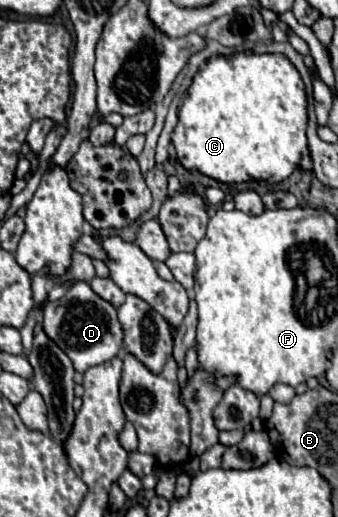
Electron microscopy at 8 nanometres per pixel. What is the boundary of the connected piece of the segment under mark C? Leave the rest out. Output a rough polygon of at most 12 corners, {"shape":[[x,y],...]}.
{"shape":[[285,55],[199,67],[177,159],[223,183],[312,170]]}

